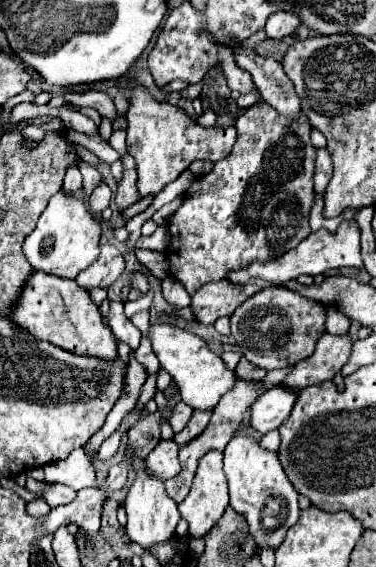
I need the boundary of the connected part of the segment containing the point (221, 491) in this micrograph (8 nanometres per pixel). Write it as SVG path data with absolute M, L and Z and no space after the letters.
M211 450L199 458L199 466L197 466L197 474L193 478L191 492L179 504L181 516L189 522L189 534L195 538L205 536L205 532L209 532L209 528L221 518L227 504L229 504L229 494L227 494L227 480L223 474L223 452Z

